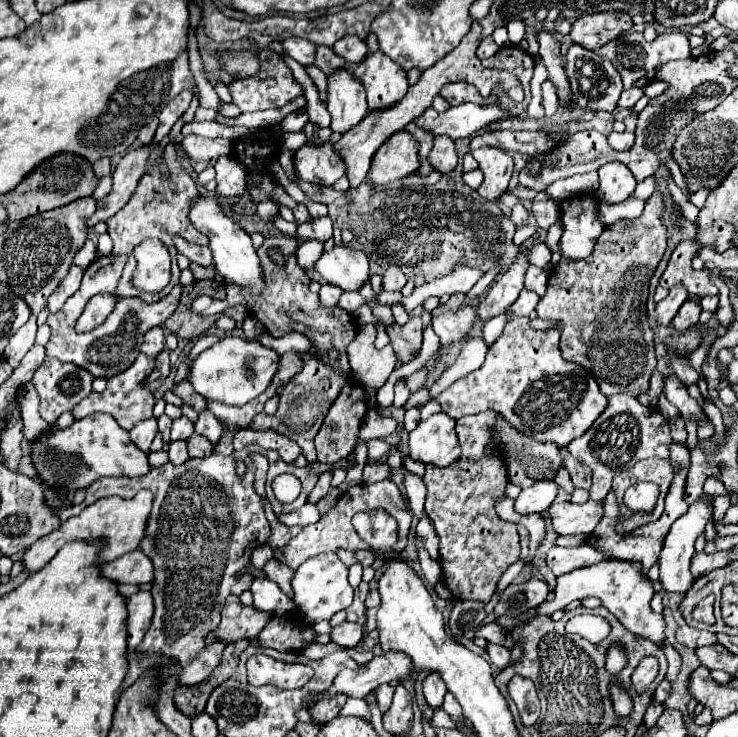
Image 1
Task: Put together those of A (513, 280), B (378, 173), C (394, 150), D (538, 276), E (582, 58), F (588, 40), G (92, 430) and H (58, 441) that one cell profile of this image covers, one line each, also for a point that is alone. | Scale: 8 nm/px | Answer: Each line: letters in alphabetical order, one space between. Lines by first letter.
A
B C
D
E
F
G H

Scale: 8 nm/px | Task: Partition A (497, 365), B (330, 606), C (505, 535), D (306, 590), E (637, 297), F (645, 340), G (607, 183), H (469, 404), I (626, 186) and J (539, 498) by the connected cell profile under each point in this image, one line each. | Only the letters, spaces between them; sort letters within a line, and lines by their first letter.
A H
B D
C
E F
G I
J

